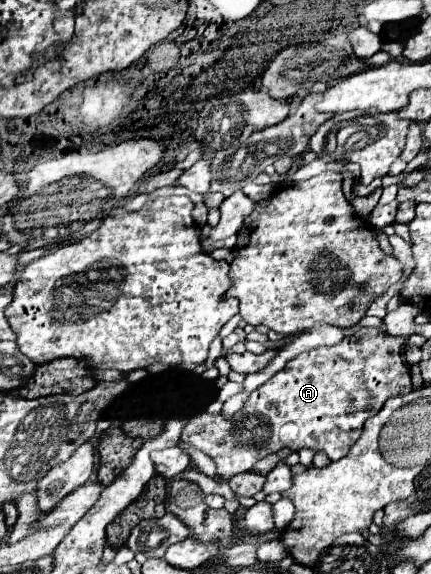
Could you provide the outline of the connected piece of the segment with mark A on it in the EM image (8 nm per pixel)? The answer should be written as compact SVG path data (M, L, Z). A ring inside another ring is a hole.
M359 329L353 337L345 337L337 345L305 351L287 361L285 369L257 387L245 401L243 409L233 415L233 419L217 417L215 413L207 411L193 415L183 427L181 441L195 445L199 451L211 457L217 465L215 475L221 481L229 481L231 477L249 471L259 459L277 453L283 447L289 447L293 451L311 447L315 451L323 451L331 461L337 461L345 457L353 443L359 439L365 419L373 417L389 397L407 395L413 389L409 367L405 361L401 361L401 349L407 341L409 337L391 337L379 329Z

